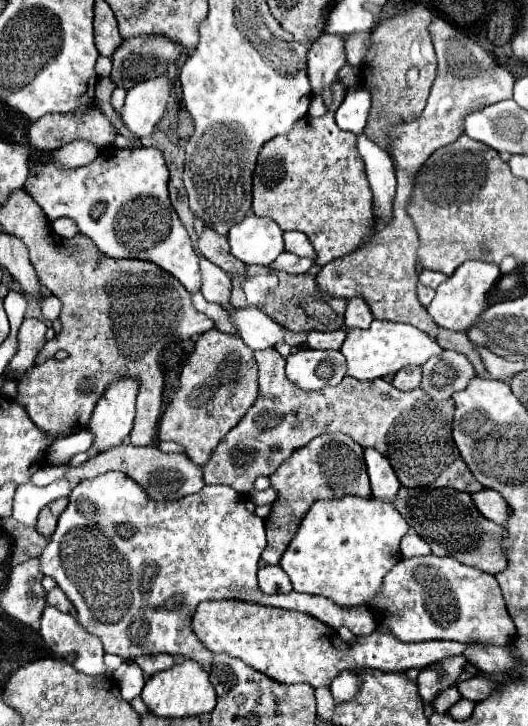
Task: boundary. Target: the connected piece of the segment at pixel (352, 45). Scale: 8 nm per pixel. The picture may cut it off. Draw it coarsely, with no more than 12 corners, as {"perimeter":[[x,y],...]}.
{"perimeter":[[371,32],[347,36],[347,62],[359,68]]}

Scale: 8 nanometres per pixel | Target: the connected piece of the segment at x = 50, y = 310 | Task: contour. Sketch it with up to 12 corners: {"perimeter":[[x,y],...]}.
{"perimeter":[[51,295],[43,300],[44,318],[54,322],[59,318],[62,304]]}

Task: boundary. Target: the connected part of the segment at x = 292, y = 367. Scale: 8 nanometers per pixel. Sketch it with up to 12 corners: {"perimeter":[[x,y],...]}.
{"perimeter":[[301,348],[287,378],[303,390],[337,386],[347,362],[339,350]]}

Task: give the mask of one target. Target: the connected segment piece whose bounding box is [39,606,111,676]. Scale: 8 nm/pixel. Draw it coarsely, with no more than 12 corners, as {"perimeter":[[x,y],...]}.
{"perimeter":[[43,610],[49,650],[89,676],[111,676],[103,644],[71,616]]}

